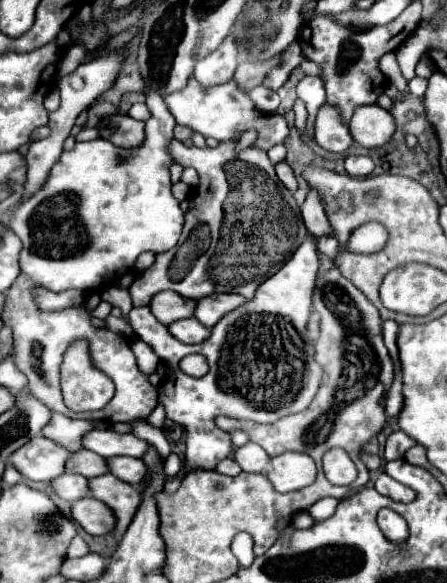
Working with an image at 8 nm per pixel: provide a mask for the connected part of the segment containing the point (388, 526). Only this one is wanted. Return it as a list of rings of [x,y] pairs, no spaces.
[[[383,508],[378,512],[377,524],[385,534],[385,538],[391,538],[393,544],[403,544],[409,534],[405,519],[389,508]]]

